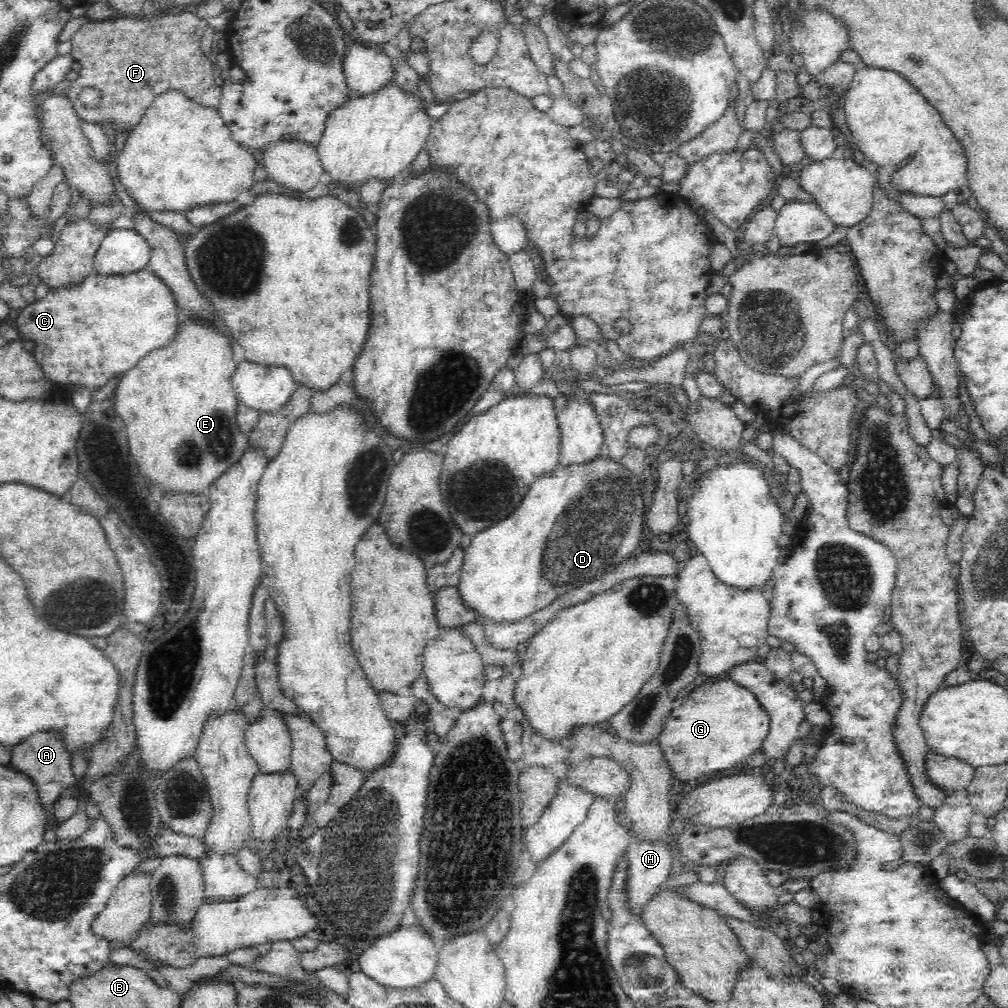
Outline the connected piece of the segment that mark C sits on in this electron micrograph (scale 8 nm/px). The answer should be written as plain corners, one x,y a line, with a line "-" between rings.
149,266
131,274
110,276
93,269
82,282
52,287
41,299
24,307
16,318
16,326
17,332
33,341
32,353
47,380
59,386
68,383
84,386
92,392
103,387
110,377
130,370
154,346
168,346
176,336
177,310
172,293

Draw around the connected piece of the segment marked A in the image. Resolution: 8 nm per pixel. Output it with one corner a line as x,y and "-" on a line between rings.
54,729
36,731
13,746
8,766
20,772
24,771
36,783
40,801
46,809
49,809
52,803
62,796
62,792
74,789
78,783
72,771
71,750
64,741
64,733

